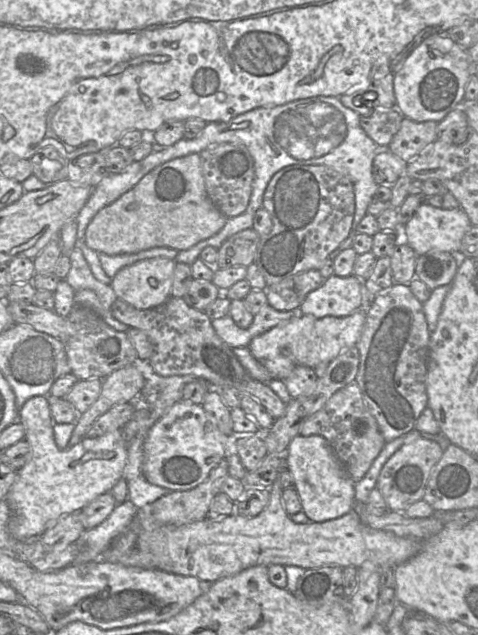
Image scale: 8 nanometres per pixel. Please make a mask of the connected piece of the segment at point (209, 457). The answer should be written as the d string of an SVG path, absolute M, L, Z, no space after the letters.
M182 399L149 429L143 444L143 474L151 484L171 492L192 489L225 458L227 437L201 404Z

